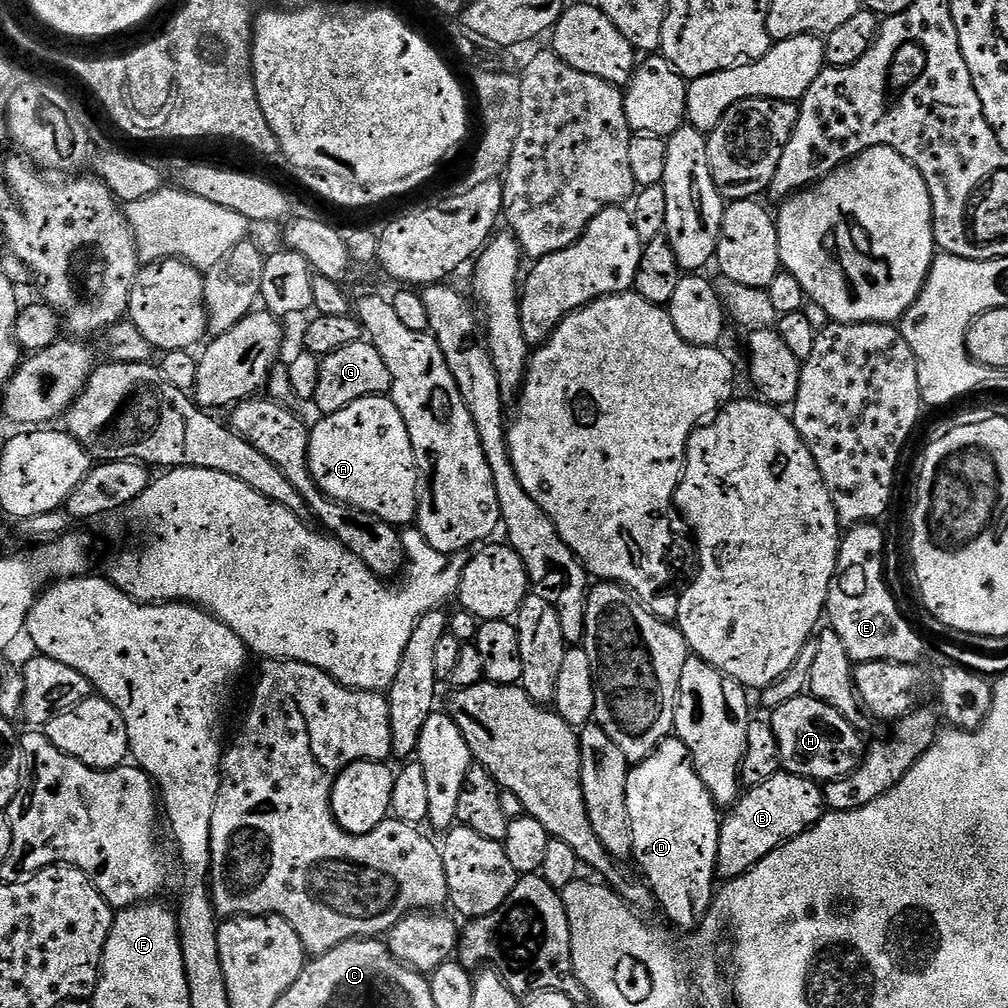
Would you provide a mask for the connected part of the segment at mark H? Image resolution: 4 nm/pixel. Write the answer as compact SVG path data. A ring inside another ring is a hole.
M811 694L799 696L782 706L771 709L770 723L772 725L772 736L776 740L776 749L780 755L780 767L789 776L810 776L817 782L843 780L850 776L861 762L861 733L850 723L843 712L834 710L826 702L814 699Z

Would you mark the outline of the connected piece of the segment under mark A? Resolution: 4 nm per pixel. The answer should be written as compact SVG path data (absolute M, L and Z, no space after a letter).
M391 395L358 398L358 402L350 402L350 406L346 406L337 412L321 415L319 419L320 421L316 425L314 423L311 425L308 434L308 469L314 478L314 482L324 492L324 495L331 498L331 500L338 501L339 504L349 504L366 514L374 514L379 520L387 524L403 526L403 524L409 523L408 525L411 525L416 519L416 511L420 509L422 477L418 462L414 458L414 446L410 442L410 430L406 430L406 422L402 418L398 406L392 401Z

